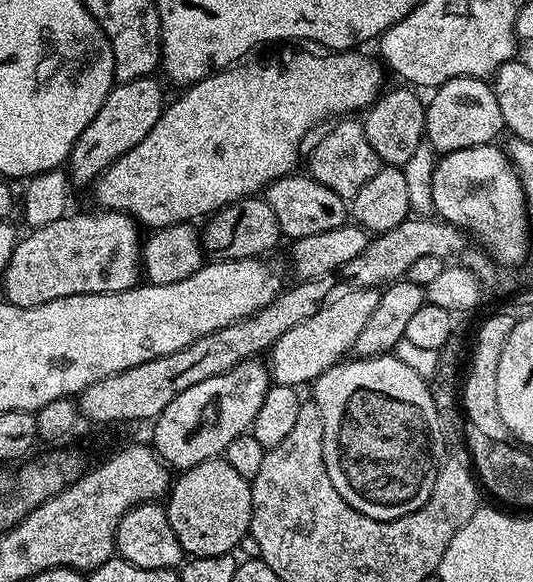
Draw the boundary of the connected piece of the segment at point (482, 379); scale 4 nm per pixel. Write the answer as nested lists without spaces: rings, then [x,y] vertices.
[[[496,312],[481,322],[476,332],[472,365],[468,368],[468,377],[462,380],[462,411],[467,423],[495,440],[508,440],[510,436],[506,422],[502,422],[502,414],[498,414],[498,362],[502,358],[506,338],[514,330],[517,321],[517,317],[509,312]]]

